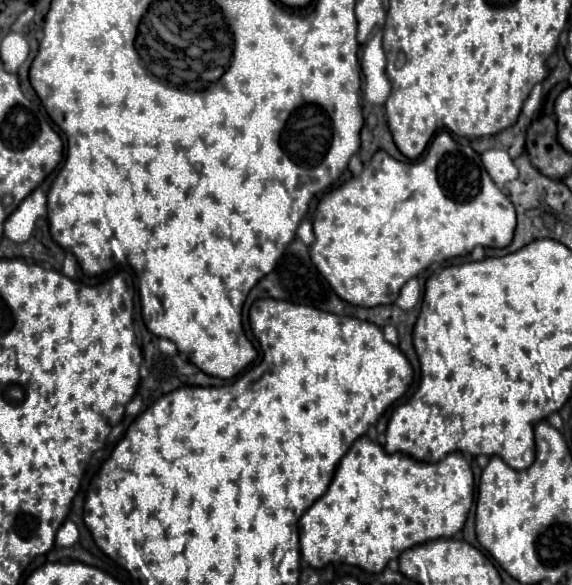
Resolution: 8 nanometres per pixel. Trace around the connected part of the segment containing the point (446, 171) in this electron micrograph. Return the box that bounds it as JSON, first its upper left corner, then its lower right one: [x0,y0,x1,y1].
[310,131,516,307]

